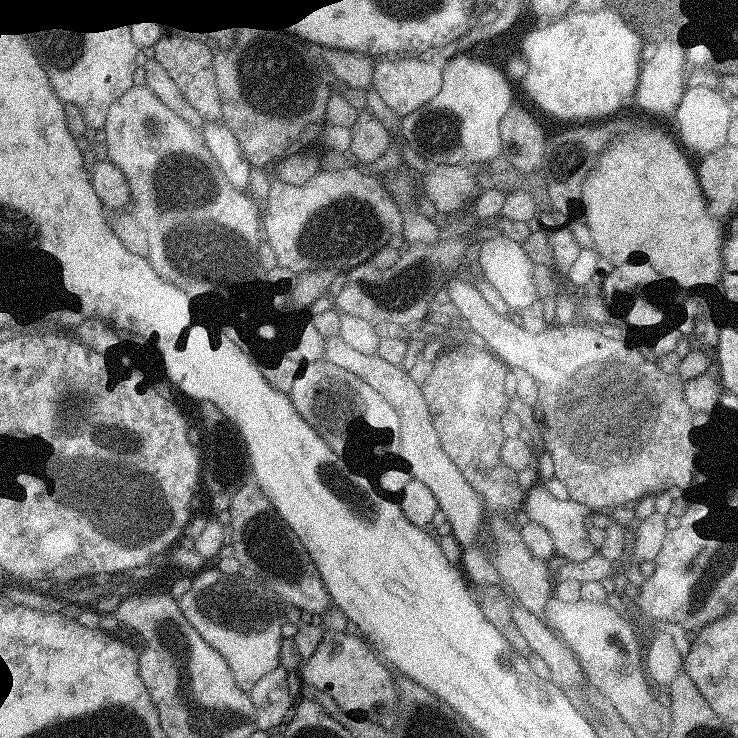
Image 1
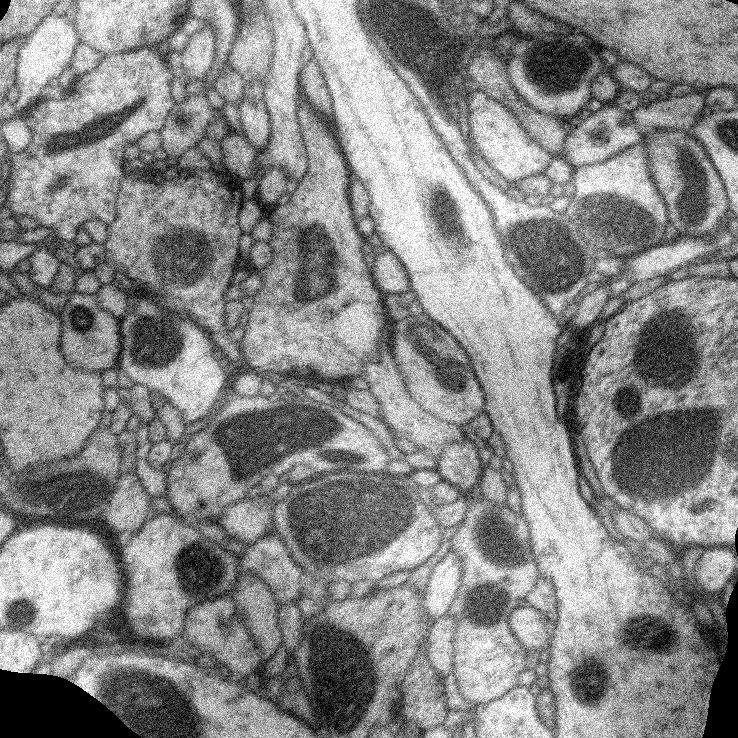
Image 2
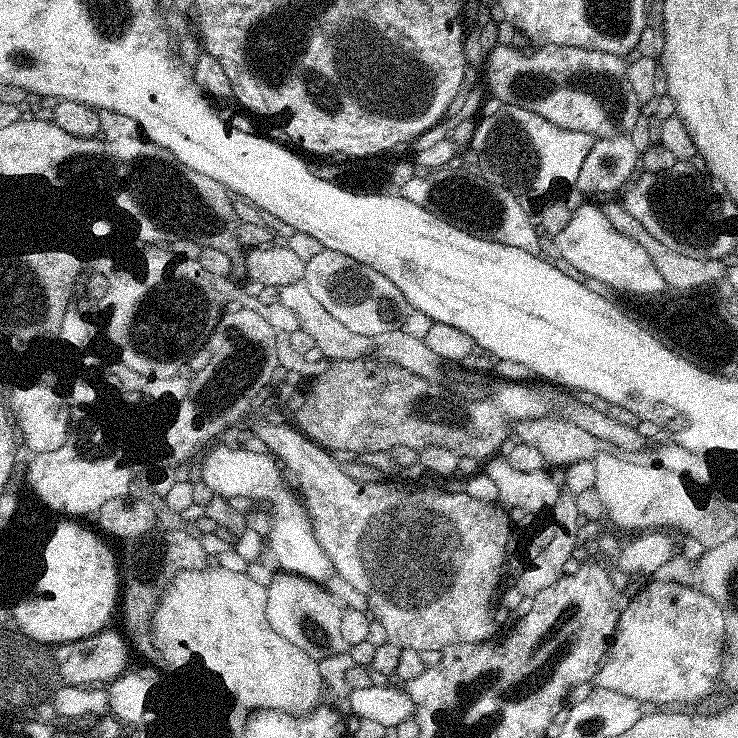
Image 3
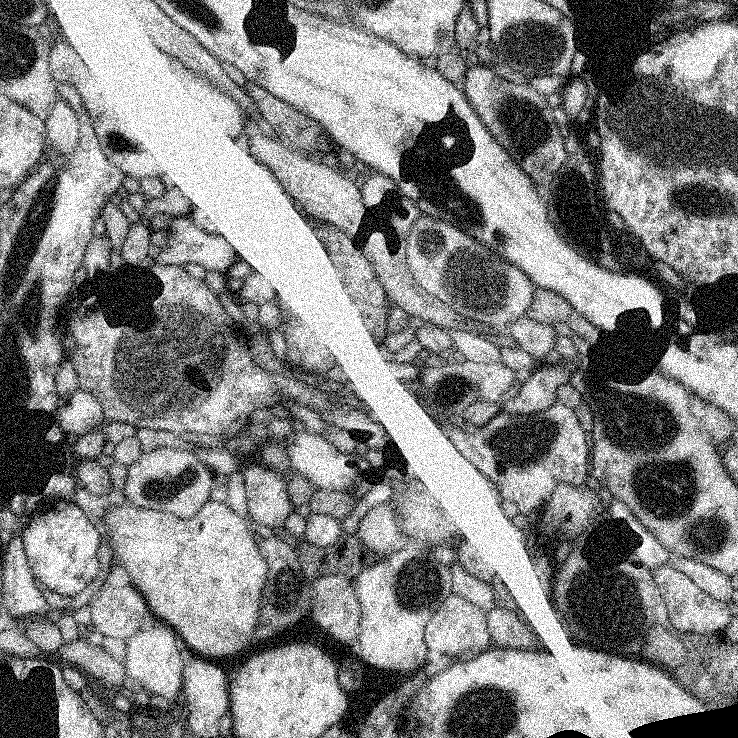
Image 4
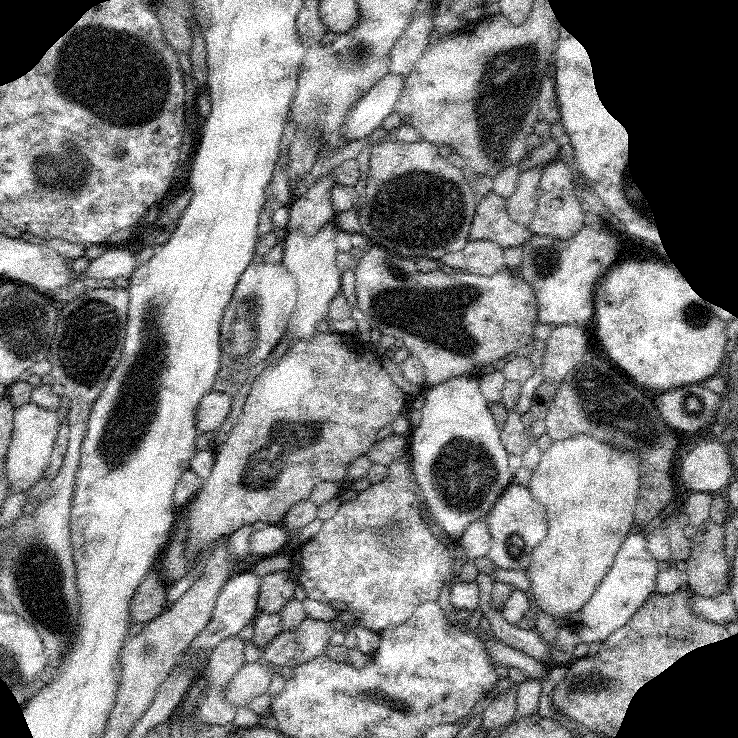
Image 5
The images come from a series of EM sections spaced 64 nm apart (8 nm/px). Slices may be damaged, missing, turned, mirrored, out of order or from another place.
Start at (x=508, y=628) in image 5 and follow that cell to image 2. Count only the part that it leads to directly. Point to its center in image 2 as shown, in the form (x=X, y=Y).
(x=4, y=254)

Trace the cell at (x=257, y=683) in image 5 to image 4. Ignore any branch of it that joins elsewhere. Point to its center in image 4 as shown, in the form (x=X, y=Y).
(x=61, y=131)

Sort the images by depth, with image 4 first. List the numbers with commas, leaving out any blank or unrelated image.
4, 1, 3, 2, 5

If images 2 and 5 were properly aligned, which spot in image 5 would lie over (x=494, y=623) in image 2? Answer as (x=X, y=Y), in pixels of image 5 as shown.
(x=364, y=29)

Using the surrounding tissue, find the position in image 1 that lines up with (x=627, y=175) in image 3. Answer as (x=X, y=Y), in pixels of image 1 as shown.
(x=279, y=717)

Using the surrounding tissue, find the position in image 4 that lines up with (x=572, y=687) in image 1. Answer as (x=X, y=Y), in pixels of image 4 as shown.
(x=198, y=57)

